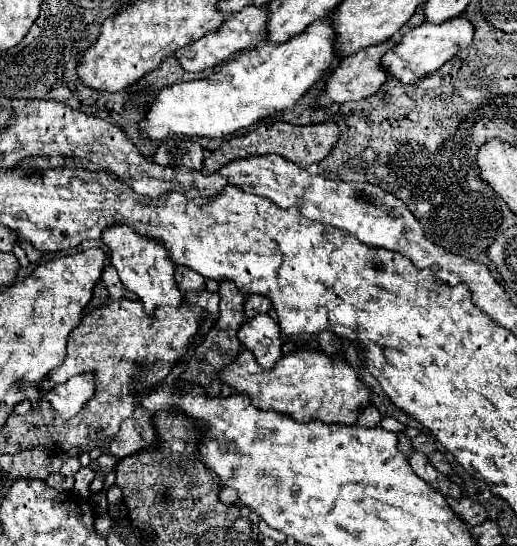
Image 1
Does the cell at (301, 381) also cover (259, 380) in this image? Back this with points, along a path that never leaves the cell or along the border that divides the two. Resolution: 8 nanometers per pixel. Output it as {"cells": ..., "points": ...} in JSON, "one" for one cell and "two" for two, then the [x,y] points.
{"cells":"one","points":[[291,392],[263,385]]}

